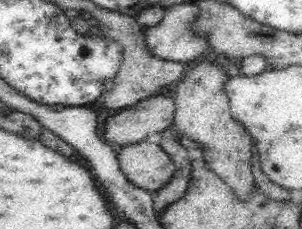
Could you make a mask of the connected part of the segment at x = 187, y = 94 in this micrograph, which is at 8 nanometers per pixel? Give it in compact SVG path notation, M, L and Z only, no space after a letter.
M202 62L190 70L190 74L180 80L177 86L172 124L178 134L200 146L206 166L227 183L236 197L247 201L250 188L256 186L251 167L253 142L248 131L234 119L230 110L228 95L224 91L226 81L226 74L208 62Z

